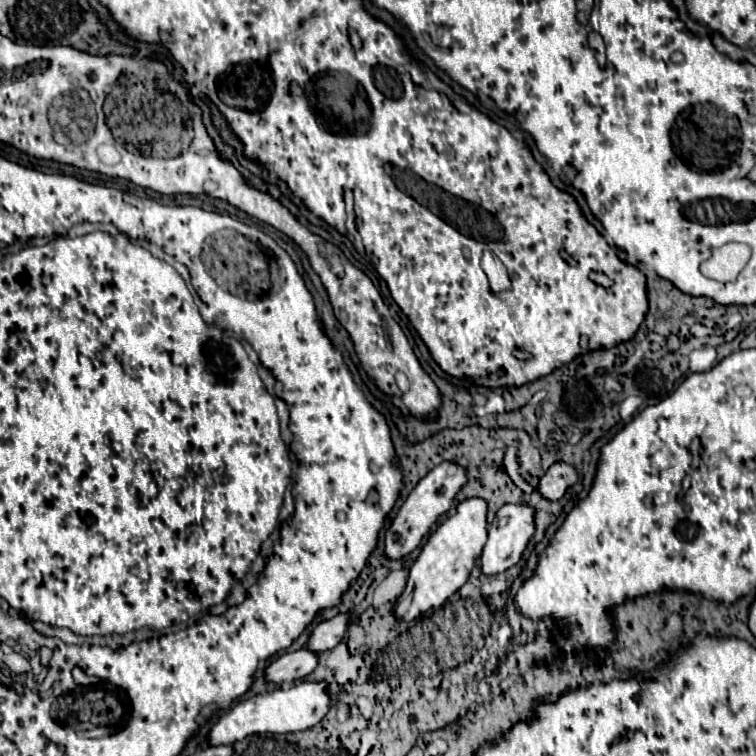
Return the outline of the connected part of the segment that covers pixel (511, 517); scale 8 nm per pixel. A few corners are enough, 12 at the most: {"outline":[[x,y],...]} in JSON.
{"outline":[[504,505],[480,553],[484,575],[504,573],[534,533],[530,505]]}

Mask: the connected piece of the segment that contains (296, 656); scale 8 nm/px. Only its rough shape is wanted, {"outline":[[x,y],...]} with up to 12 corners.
{"outline":[[306,649],[272,661],[264,677],[288,685],[314,671],[318,655]]}

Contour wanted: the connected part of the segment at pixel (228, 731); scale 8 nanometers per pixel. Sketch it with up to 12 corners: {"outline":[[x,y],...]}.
{"outline":[[298,681],[236,703],[204,747],[314,727],[326,683]]}

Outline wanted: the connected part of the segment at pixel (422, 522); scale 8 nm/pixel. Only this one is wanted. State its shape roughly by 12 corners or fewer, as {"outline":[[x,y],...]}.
{"outline":[[440,463],[410,491],[384,533],[392,561],[420,545],[468,479]]}

